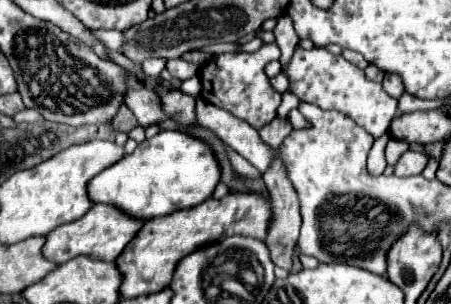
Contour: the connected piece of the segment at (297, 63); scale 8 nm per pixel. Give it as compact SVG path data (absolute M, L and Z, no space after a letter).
M296 49L288 67L282 69L282 73L288 77L290 85L288 85L288 91L294 93L302 103L314 103L314 105L320 105L320 109L336 109L340 113L344 113L346 117L352 117L358 125L366 127L366 131L378 139L380 135L384 135L388 131L388 125L392 121L392 117L396 115L396 109L398 109L398 99L390 97L384 89L382 89L382 83L374 83L370 79L366 79L364 71L358 69L354 63L346 61L342 55L334 55L330 53L328 49L310 49L310 51L304 51L304 49Z

